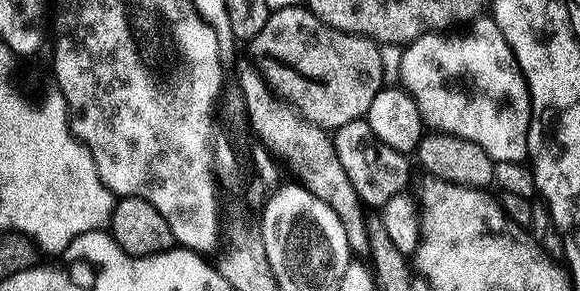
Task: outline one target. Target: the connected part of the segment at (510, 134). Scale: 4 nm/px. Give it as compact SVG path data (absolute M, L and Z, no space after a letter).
M479 18L465 30L429 32L416 38L402 49L398 80L416 98L427 129L476 142L495 162L527 159L530 91L494 19Z

